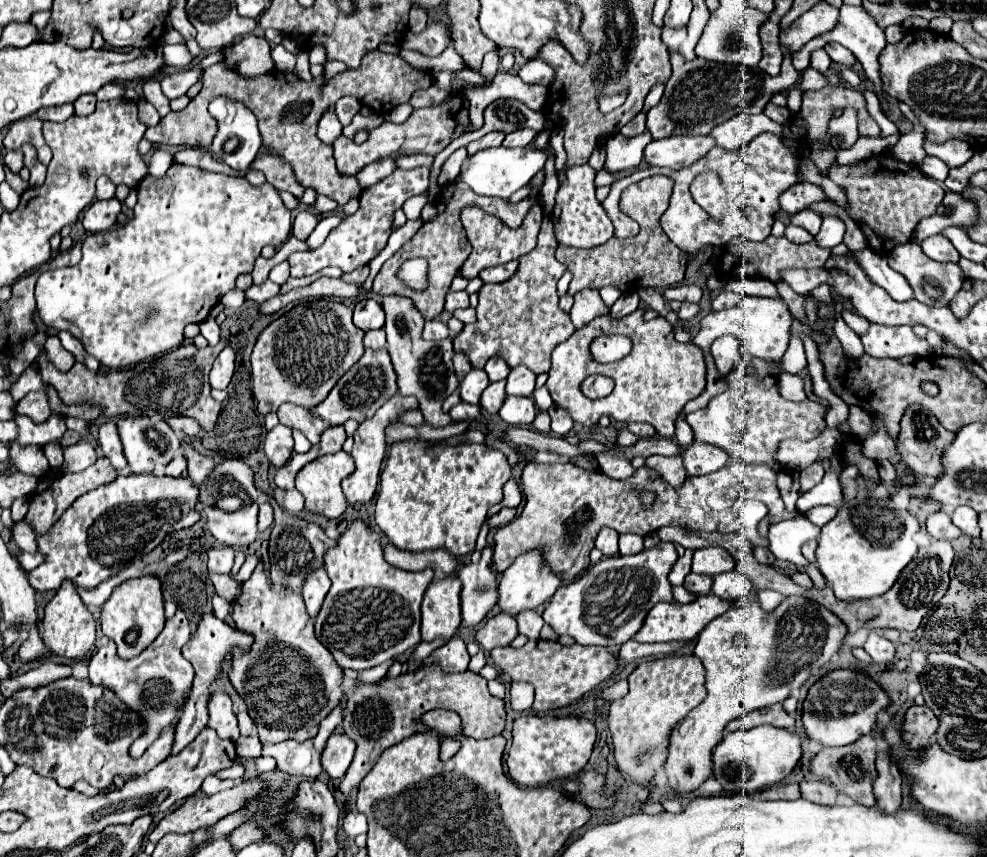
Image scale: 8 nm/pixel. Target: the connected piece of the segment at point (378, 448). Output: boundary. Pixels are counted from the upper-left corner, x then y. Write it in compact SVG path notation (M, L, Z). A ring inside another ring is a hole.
M392 396L372 418L364 420L356 434L354 434L354 448L352 448L352 458L356 462L356 470L352 476L348 476L344 482L342 482L342 490L344 490L344 496L350 504L366 504L374 498L374 492L376 492L376 486L378 486L378 478L380 478L380 466L382 466L382 460L386 456L386 428L392 424L392 422L398 422L398 416L406 410L418 410L418 404L416 404L416 398L412 396Z

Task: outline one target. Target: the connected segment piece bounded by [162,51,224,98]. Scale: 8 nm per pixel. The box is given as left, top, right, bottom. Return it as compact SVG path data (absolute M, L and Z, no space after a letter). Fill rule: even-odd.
M218 51L216 53L202 58L194 68L190 70L176 70L176 72L170 72L164 76L164 82L162 82L162 92L166 98L178 98L182 94L188 92L188 88L198 80L200 72L212 64L217 64L222 61L224 54Z

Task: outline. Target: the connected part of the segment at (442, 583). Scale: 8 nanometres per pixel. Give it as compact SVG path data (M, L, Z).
M456 576L434 580L422 602L422 640L450 640L458 634L460 624L460 580Z

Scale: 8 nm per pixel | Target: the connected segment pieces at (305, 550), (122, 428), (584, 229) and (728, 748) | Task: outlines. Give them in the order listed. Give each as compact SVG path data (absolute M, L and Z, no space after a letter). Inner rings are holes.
M272 496L268 498L268 502L274 506L274 514L276 514L276 522L272 526L270 546L268 546L270 580L272 580L272 584L286 584L290 588L300 588L304 584L304 580L312 572L316 572L316 568L324 566L324 552L328 548L332 548L336 542L330 540L320 526L282 512L282 508L276 504L276 500Z
M140 416L140 418L120 418L116 422L118 426L118 432L120 432L120 442L122 442L122 448L124 448L124 456L128 460L128 466L134 474L150 474L162 466L166 466L174 454L178 452L178 446L180 446L180 440L178 436L174 434L174 430L162 420L162 418L154 418L154 422L146 416Z
M588 164L572 166L566 170L566 182L560 184L560 190L556 194L556 206L550 214L550 220L554 224L554 236L560 246L592 248L596 244L604 244L614 234L612 222L608 220L602 204L594 196L594 176L596 172Z
M756 726L726 734L712 752L712 774L722 784L724 792L750 794L764 786L774 786L784 780L800 760L800 738L784 728Z

